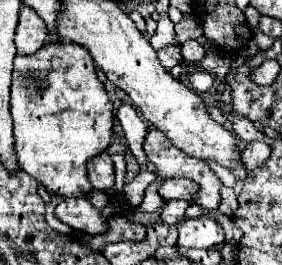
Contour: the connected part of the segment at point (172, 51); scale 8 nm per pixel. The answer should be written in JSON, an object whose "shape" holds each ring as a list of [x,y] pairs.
{"shape":[[[174,41],[172,45],[160,49],[160,51],[158,51],[158,59],[160,59],[160,63],[162,63],[166,69],[172,69],[174,65],[178,65],[178,63],[180,63],[180,43]]]}

